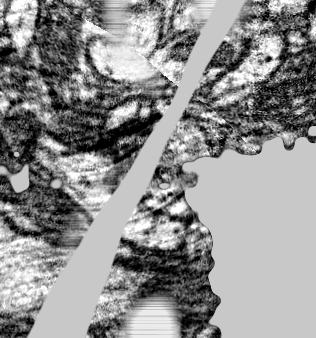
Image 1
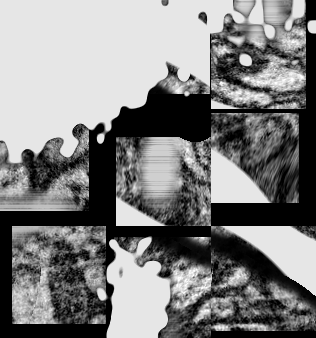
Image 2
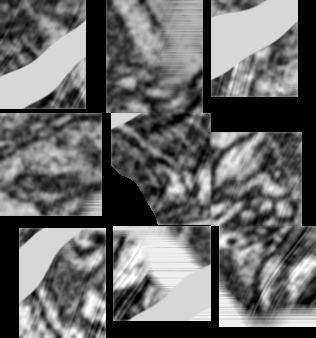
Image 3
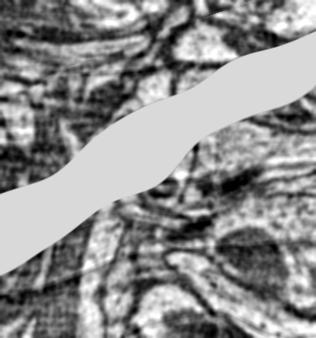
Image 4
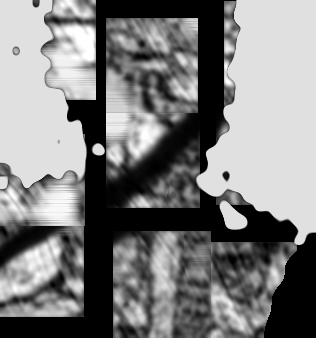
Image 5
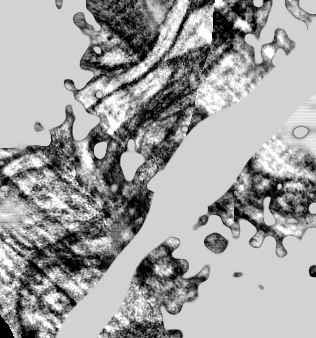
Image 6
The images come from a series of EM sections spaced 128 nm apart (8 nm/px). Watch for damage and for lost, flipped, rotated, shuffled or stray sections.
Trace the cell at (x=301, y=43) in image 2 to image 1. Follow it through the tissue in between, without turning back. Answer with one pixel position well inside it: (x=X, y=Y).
(x=184, y=18)

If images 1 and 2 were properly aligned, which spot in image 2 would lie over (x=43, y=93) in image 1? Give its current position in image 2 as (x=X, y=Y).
(x=91, y=311)

